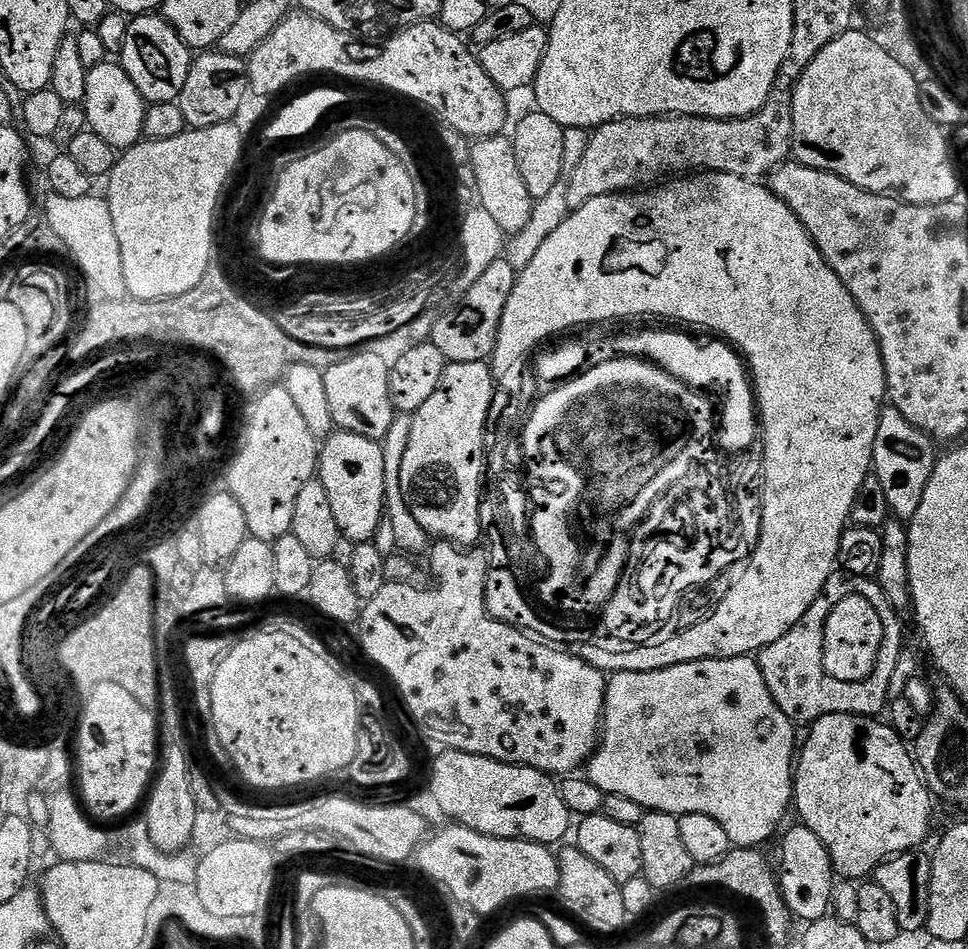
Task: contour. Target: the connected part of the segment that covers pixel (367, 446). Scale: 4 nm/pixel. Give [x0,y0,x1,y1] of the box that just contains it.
[318,430,386,545]

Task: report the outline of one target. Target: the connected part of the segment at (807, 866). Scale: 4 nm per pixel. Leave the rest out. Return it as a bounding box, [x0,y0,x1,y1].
[778,823,837,922]

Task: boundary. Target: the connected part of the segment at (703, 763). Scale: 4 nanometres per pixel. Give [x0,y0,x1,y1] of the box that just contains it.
[586,656,798,848]

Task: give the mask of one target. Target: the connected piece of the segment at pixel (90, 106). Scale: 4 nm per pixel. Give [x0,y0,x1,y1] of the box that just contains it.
[82,62,146,150]

